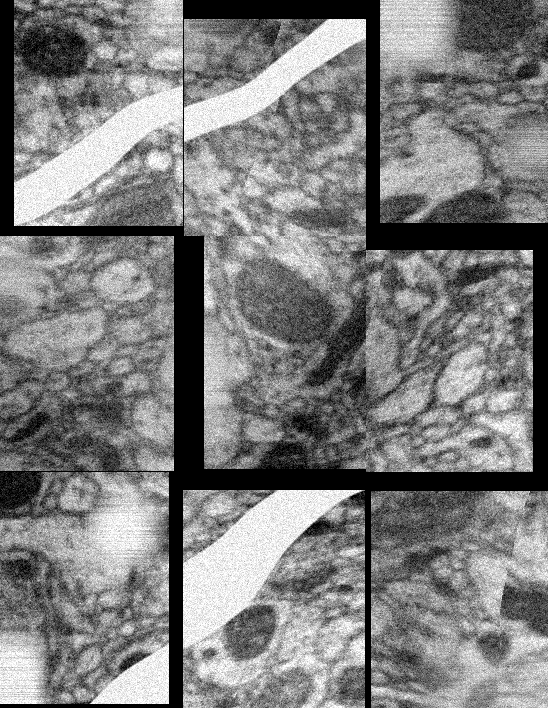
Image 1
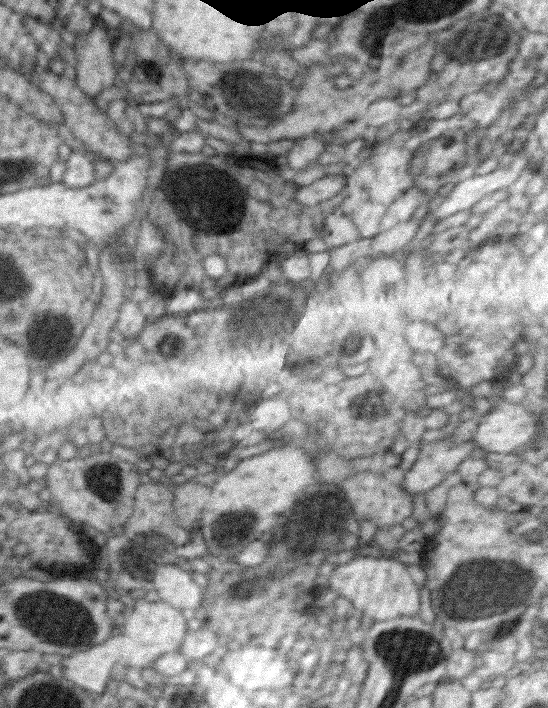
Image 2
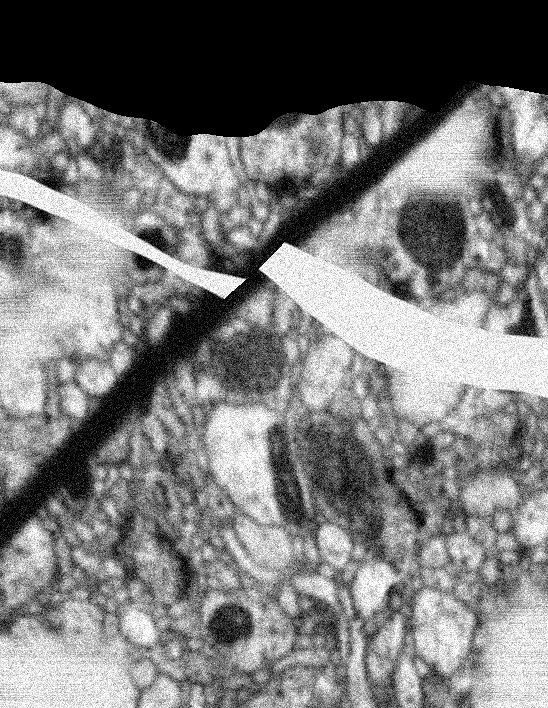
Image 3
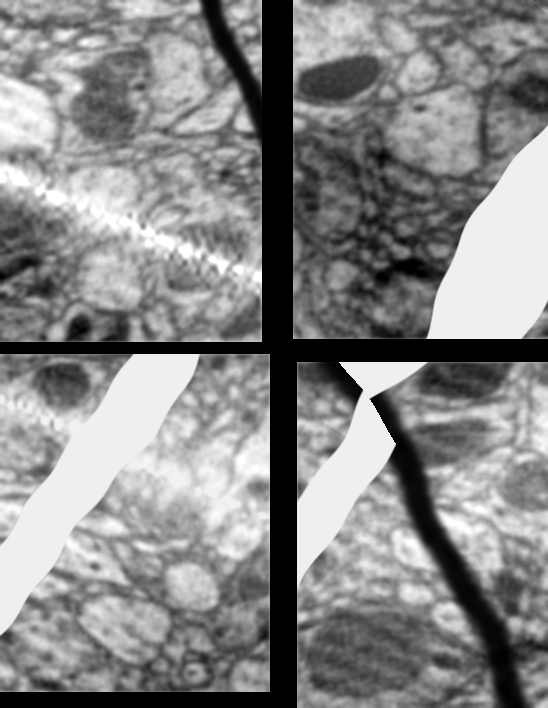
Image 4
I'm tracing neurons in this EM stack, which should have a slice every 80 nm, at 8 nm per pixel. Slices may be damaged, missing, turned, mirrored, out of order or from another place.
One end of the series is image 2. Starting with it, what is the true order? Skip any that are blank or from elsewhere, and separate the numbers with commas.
2, 1, 4, 3

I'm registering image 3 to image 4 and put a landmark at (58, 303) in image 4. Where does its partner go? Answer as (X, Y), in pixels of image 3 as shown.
(442, 445)

